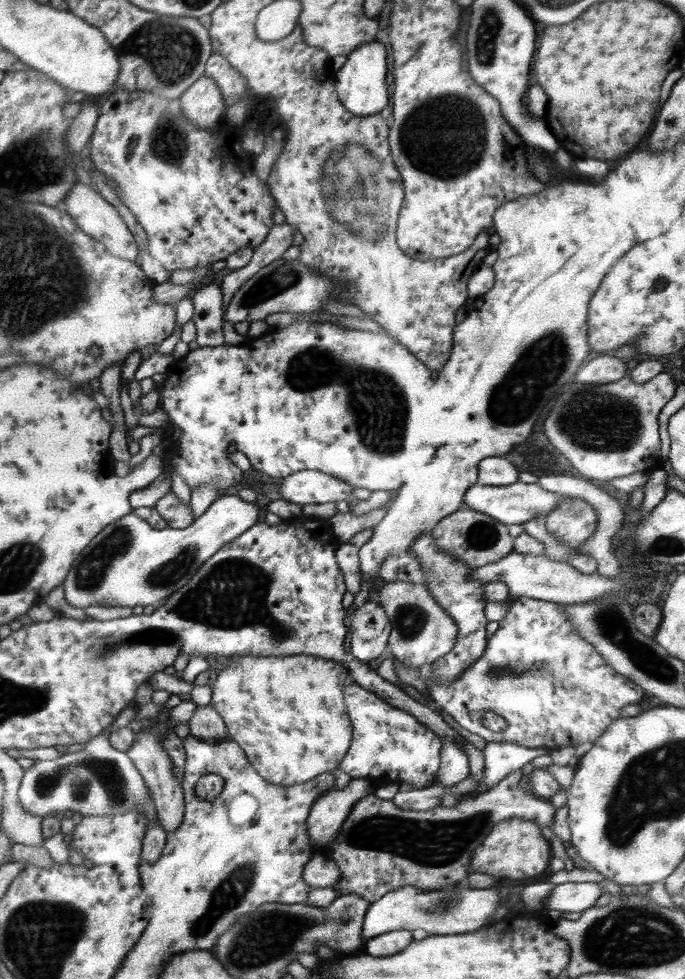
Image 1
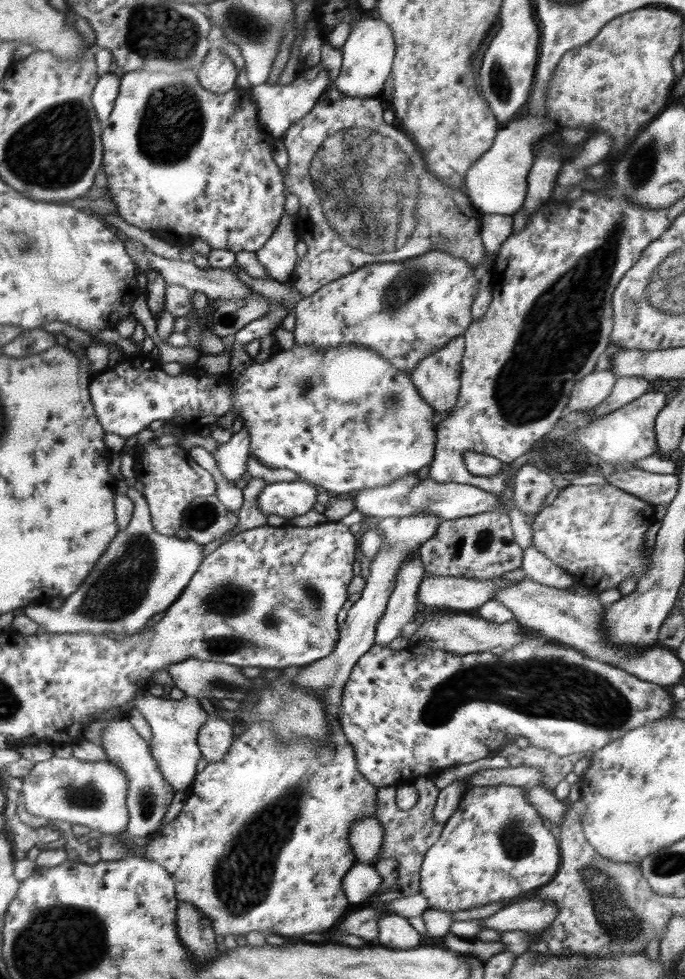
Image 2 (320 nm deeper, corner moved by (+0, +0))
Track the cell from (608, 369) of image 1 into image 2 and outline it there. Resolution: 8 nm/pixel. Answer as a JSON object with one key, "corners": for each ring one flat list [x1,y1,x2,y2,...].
{"corners":[[610,369,594,370,582,377,573,386,567,402,568,408,574,412,582,412,598,406,608,398,616,379,616,375]]}

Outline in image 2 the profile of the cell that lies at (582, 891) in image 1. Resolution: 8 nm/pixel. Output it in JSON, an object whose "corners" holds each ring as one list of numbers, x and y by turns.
{"corners":[[532,893,526,897,509,902,505,904,498,912,491,916,481,920,483,928,493,928,498,932,506,932,509,930,522,930,531,934,540,934,542,929,550,926,550,923,554,920,557,913,557,906,553,902,547,900,541,900]]}

